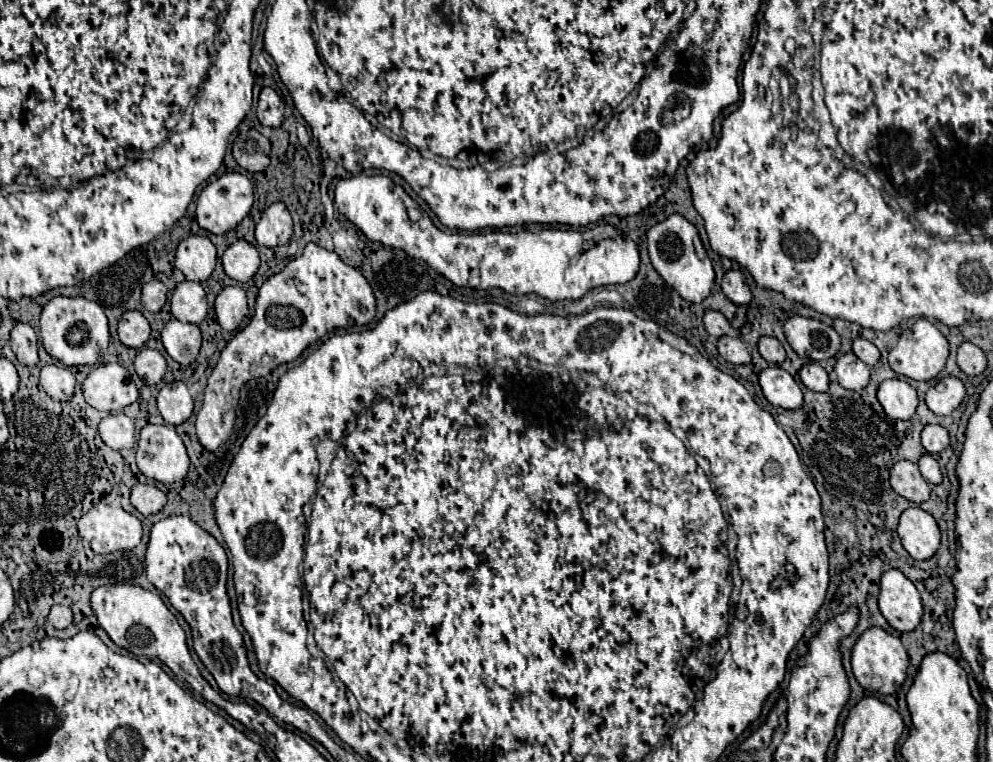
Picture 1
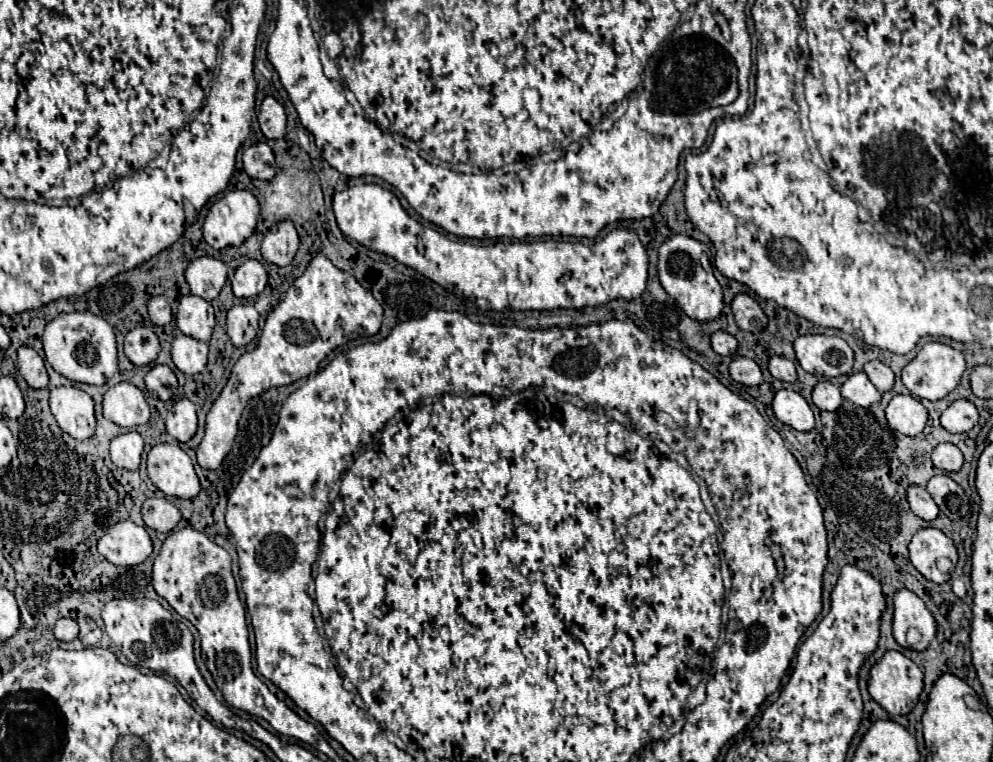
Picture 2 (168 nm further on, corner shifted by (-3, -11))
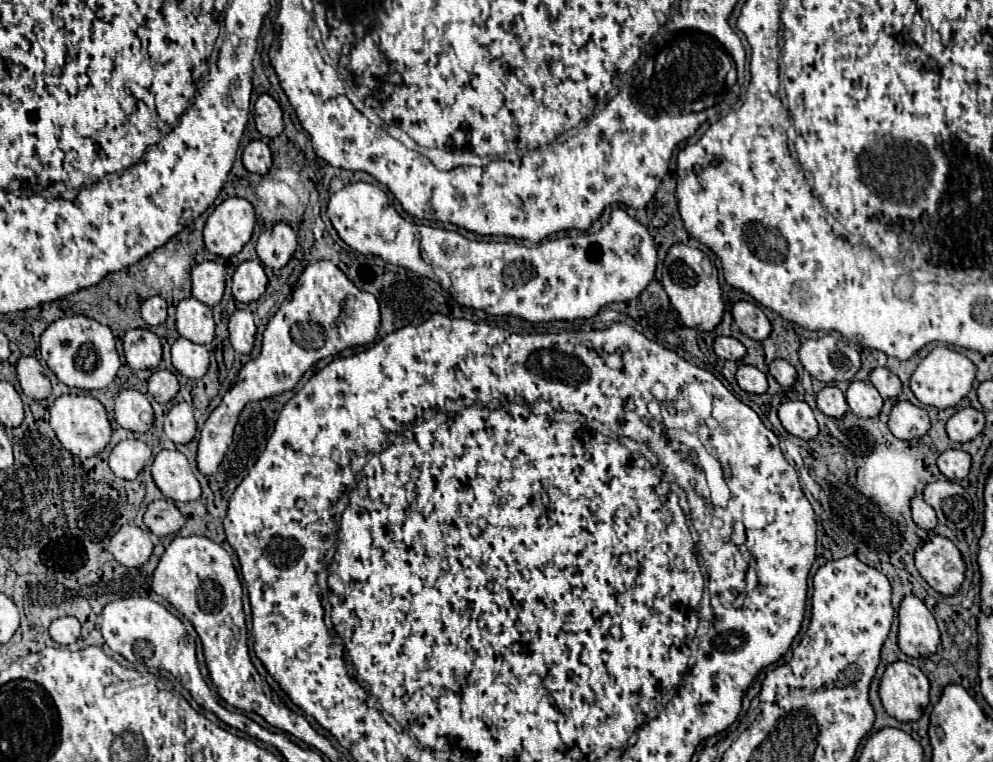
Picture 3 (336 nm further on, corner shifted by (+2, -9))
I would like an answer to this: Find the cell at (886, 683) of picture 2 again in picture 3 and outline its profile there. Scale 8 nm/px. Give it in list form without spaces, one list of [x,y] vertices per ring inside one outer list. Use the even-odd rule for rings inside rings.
[[[889,663],[881,677],[879,697],[885,711],[897,721],[917,721],[929,705],[929,679],[911,663]]]

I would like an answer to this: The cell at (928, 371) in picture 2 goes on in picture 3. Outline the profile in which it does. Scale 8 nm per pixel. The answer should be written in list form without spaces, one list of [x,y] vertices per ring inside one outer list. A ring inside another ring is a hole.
[[[935,347],[925,359],[921,359],[917,369],[913,371],[911,391],[921,403],[945,409],[945,407],[953,407],[969,393],[973,379],[975,379],[975,365],[965,355],[949,347]]]

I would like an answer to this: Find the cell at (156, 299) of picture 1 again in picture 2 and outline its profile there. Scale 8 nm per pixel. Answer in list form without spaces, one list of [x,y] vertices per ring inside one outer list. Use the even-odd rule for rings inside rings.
[[[152,297],[148,301],[148,315],[150,321],[154,325],[168,325],[172,321],[172,313],[170,313],[170,303],[166,301],[166,297]]]

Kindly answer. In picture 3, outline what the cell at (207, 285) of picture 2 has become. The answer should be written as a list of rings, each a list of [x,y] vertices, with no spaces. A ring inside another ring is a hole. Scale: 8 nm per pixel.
[[[203,261],[191,269],[193,297],[205,305],[215,305],[223,297],[225,289],[225,265],[219,261]]]

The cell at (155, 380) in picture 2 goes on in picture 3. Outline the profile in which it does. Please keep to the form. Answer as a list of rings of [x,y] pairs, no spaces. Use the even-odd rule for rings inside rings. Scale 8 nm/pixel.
[[[157,369],[147,381],[147,389],[149,389],[149,395],[153,395],[157,403],[167,403],[179,391],[179,383],[171,371]]]

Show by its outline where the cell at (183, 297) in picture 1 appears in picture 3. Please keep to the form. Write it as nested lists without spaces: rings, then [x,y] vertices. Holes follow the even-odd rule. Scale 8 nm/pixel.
[[[195,297],[183,299],[177,305],[177,331],[181,337],[193,343],[211,343],[215,335],[215,321],[211,309]]]

